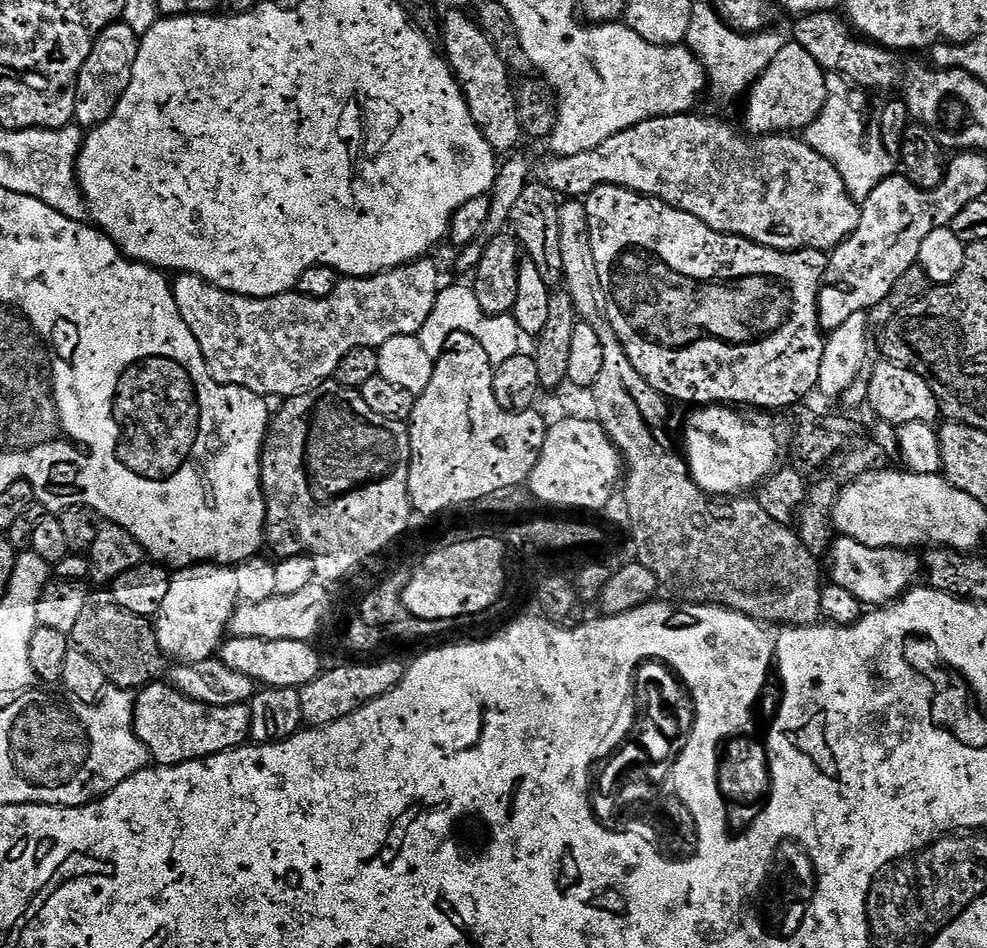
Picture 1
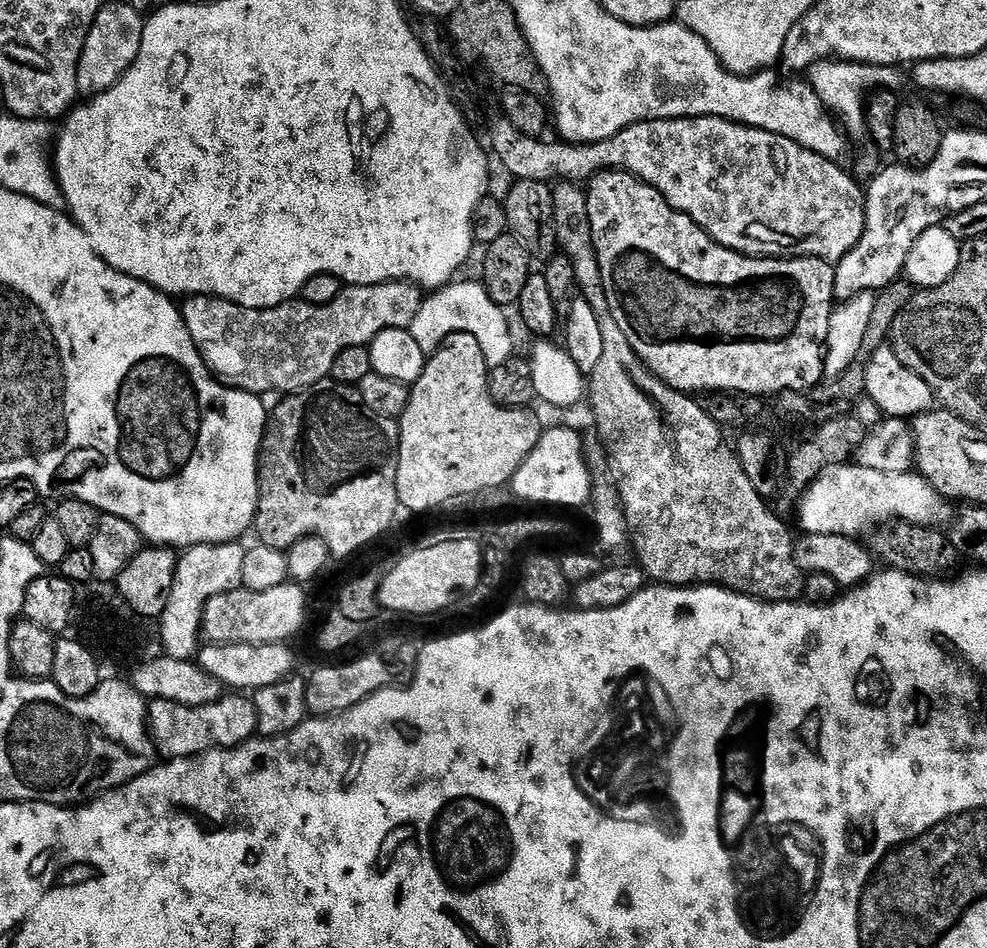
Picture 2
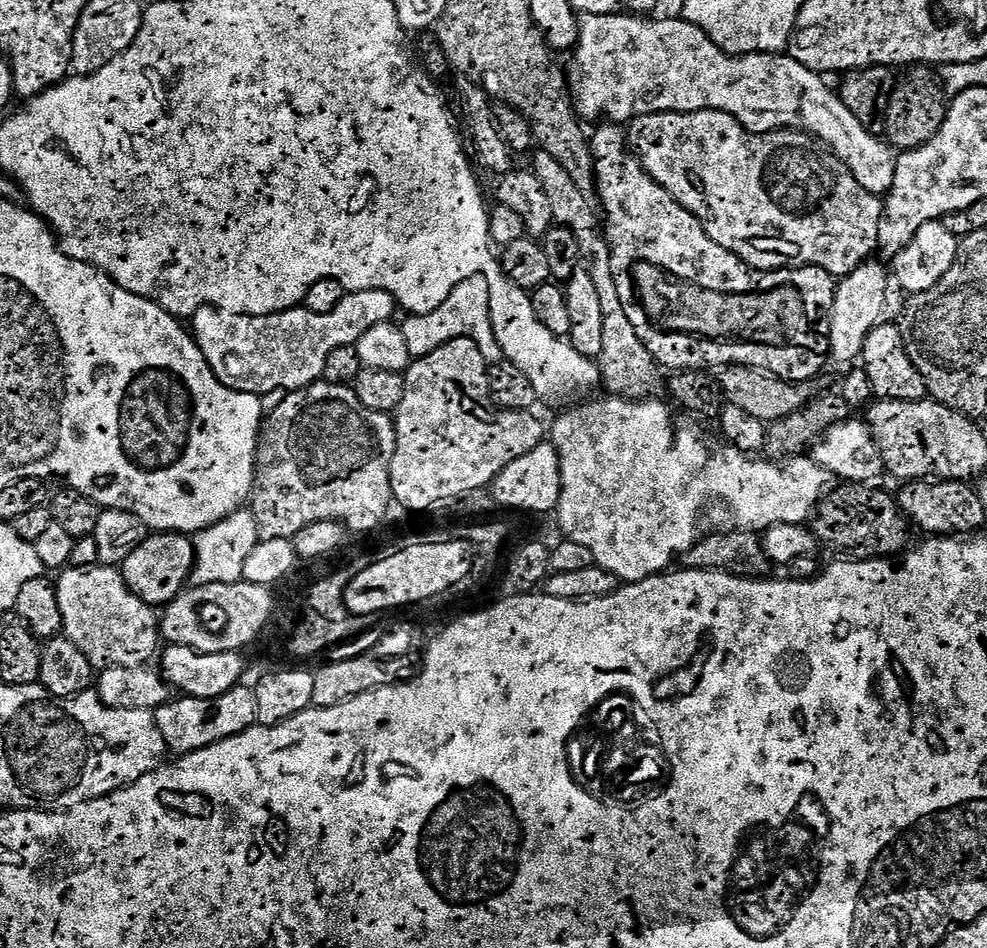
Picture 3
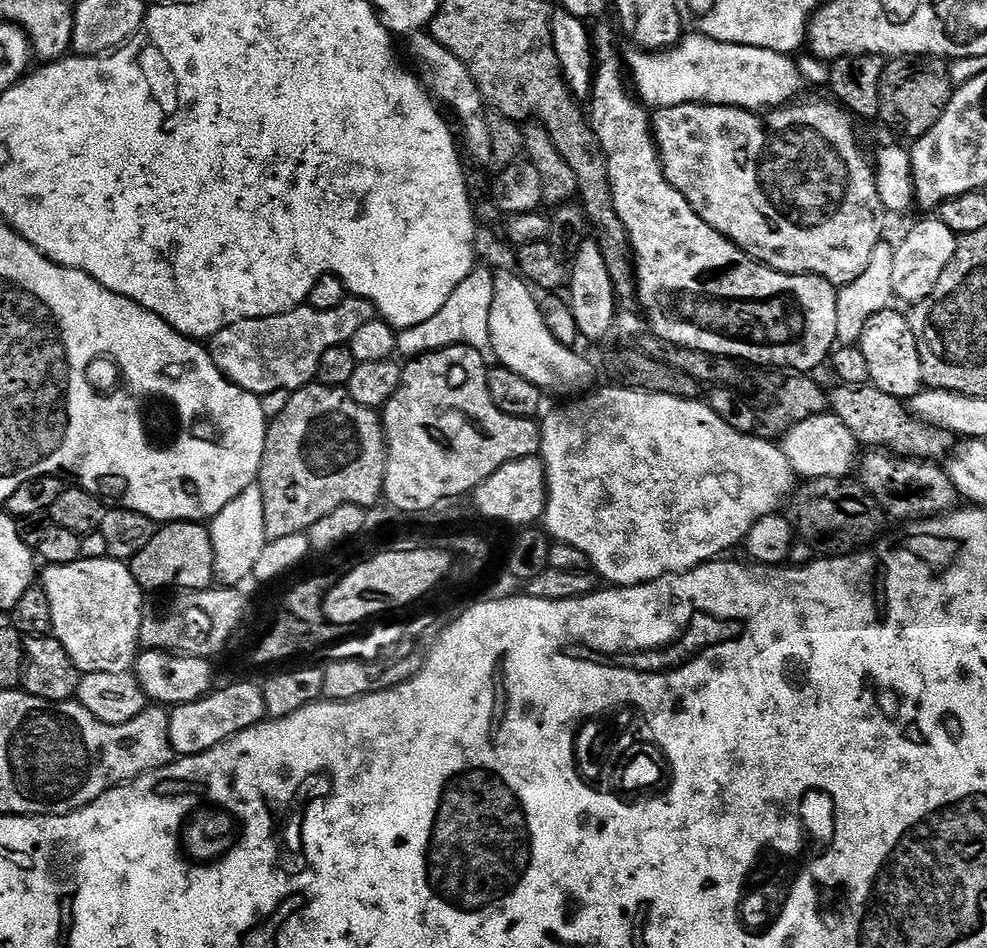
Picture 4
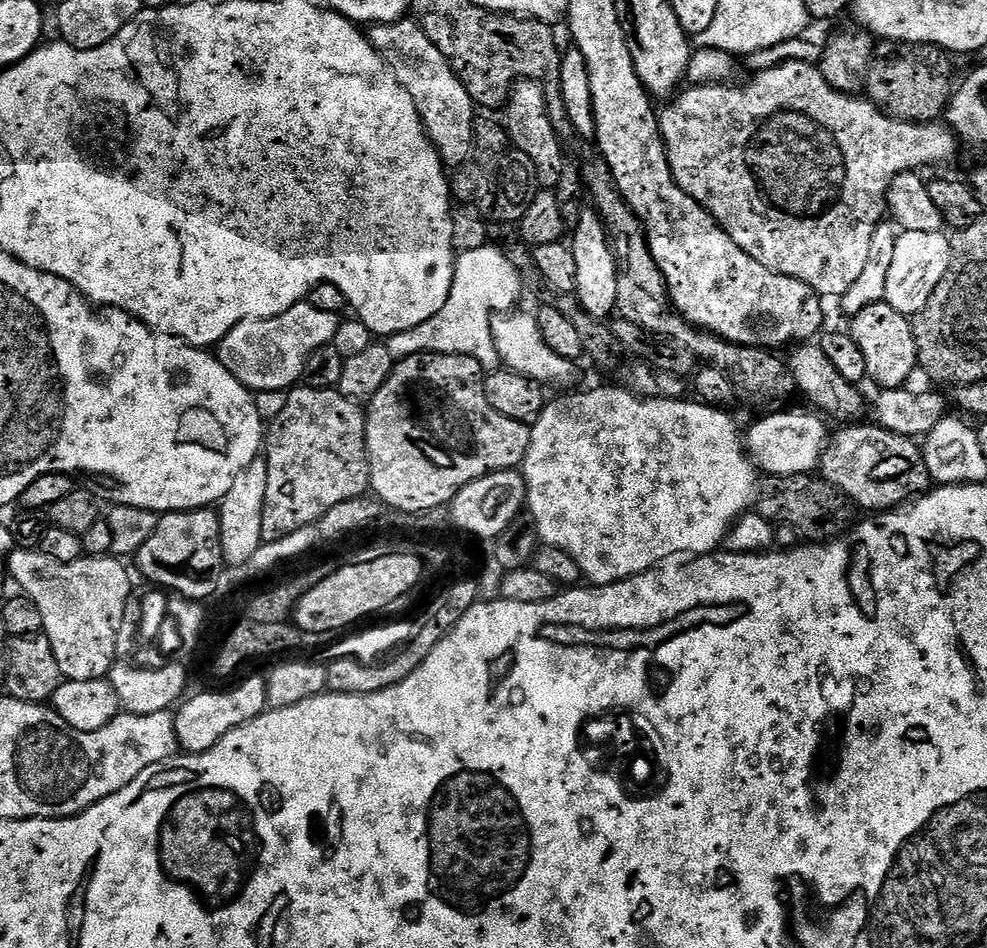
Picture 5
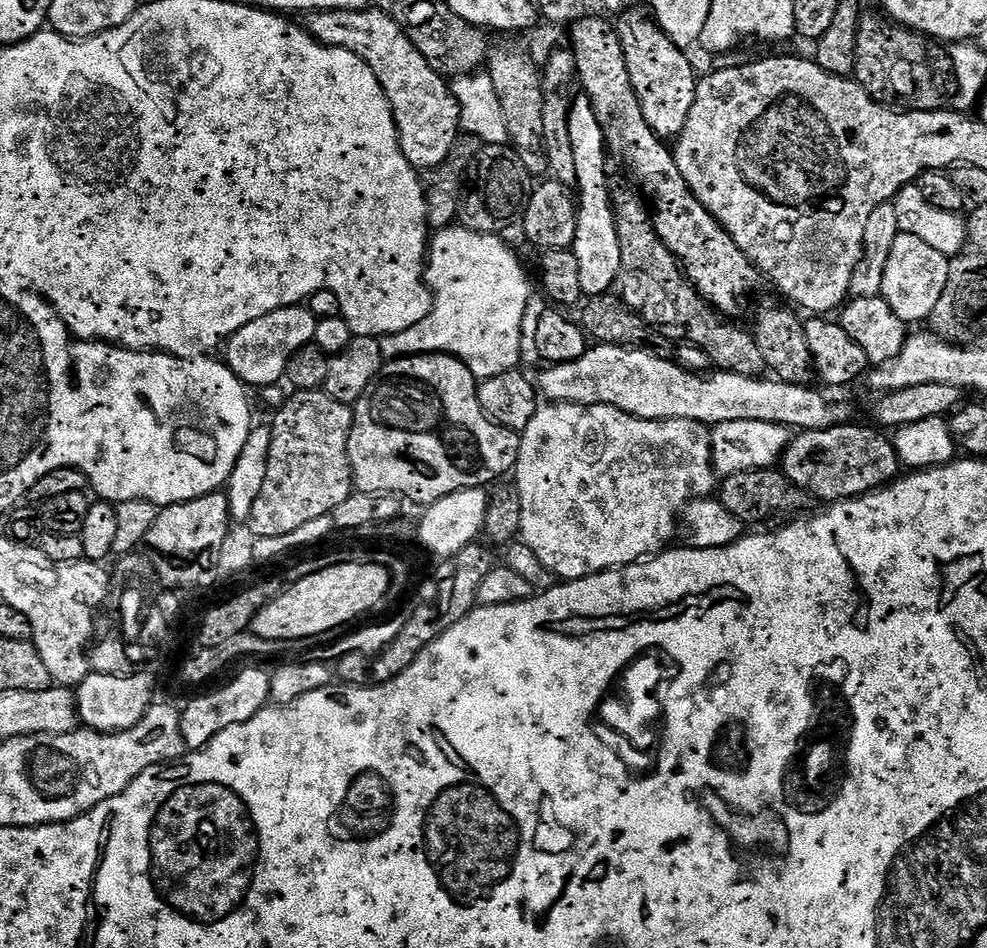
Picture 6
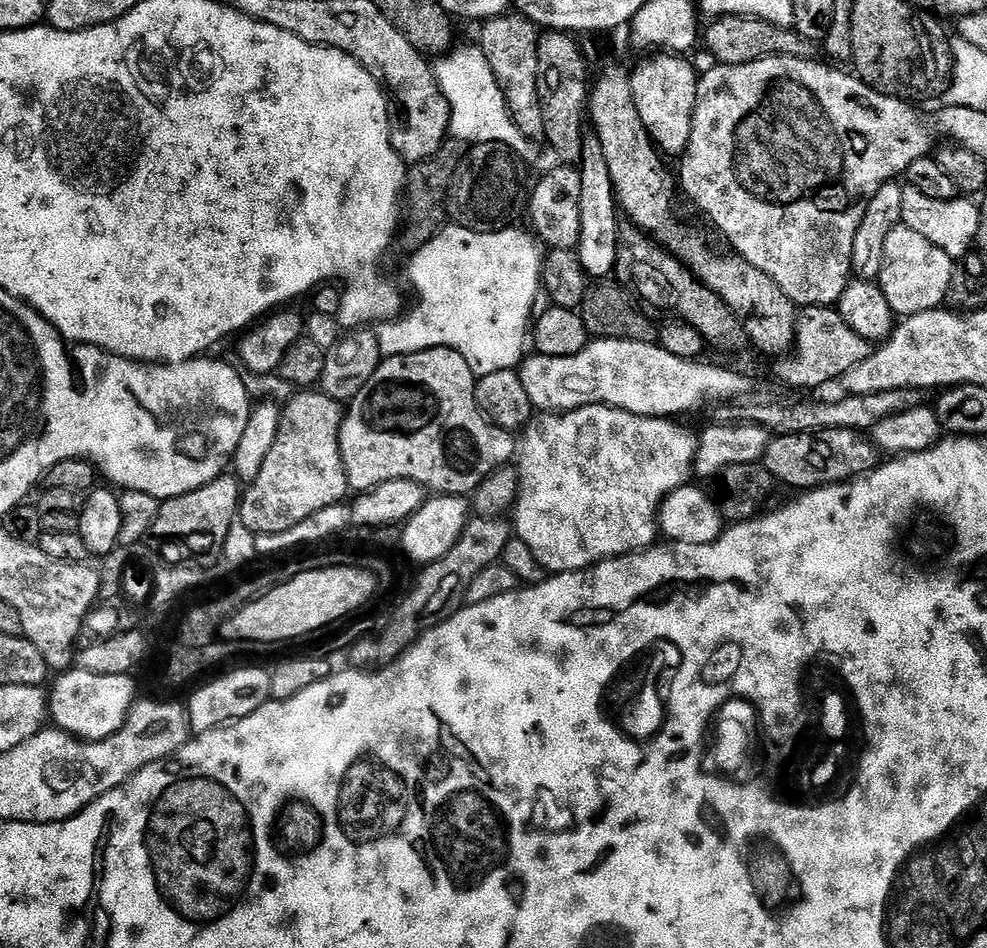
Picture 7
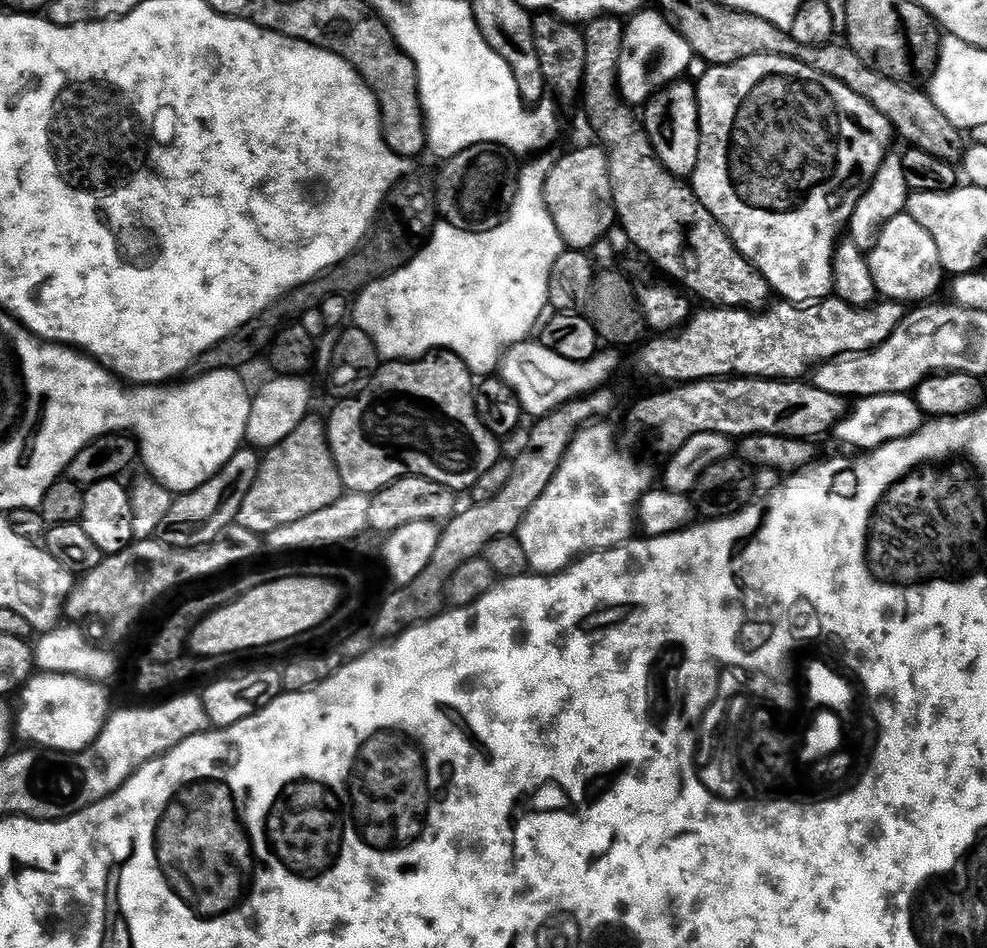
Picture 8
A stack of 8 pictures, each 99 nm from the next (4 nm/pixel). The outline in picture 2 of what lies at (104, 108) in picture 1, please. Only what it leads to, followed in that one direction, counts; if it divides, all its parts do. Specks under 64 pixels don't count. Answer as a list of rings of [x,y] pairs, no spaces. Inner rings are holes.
[[[110,2],[105,8],[96,15],[91,28],[87,29],[86,35],[82,41],[80,50],[80,61],[76,64],[76,87],[81,93],[88,92],[89,97],[98,96],[107,88],[113,88],[120,79],[123,72],[130,67],[136,60],[138,54],[138,46],[142,30],[144,29],[144,20],[141,13],[131,8],[125,2]]]

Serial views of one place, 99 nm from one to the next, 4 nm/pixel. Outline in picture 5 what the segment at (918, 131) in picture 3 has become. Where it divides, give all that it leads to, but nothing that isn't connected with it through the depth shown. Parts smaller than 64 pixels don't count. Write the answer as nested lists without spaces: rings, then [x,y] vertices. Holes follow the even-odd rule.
[[[880,42],[875,45],[875,59],[869,66],[867,99],[893,120],[905,120],[907,124],[931,124],[939,121],[948,111],[949,101],[954,95],[949,53],[943,48],[933,48],[930,44],[916,44],[916,58],[920,58],[918,62],[898,62],[898,58],[892,56],[896,56],[896,50],[892,54],[892,42]]]

